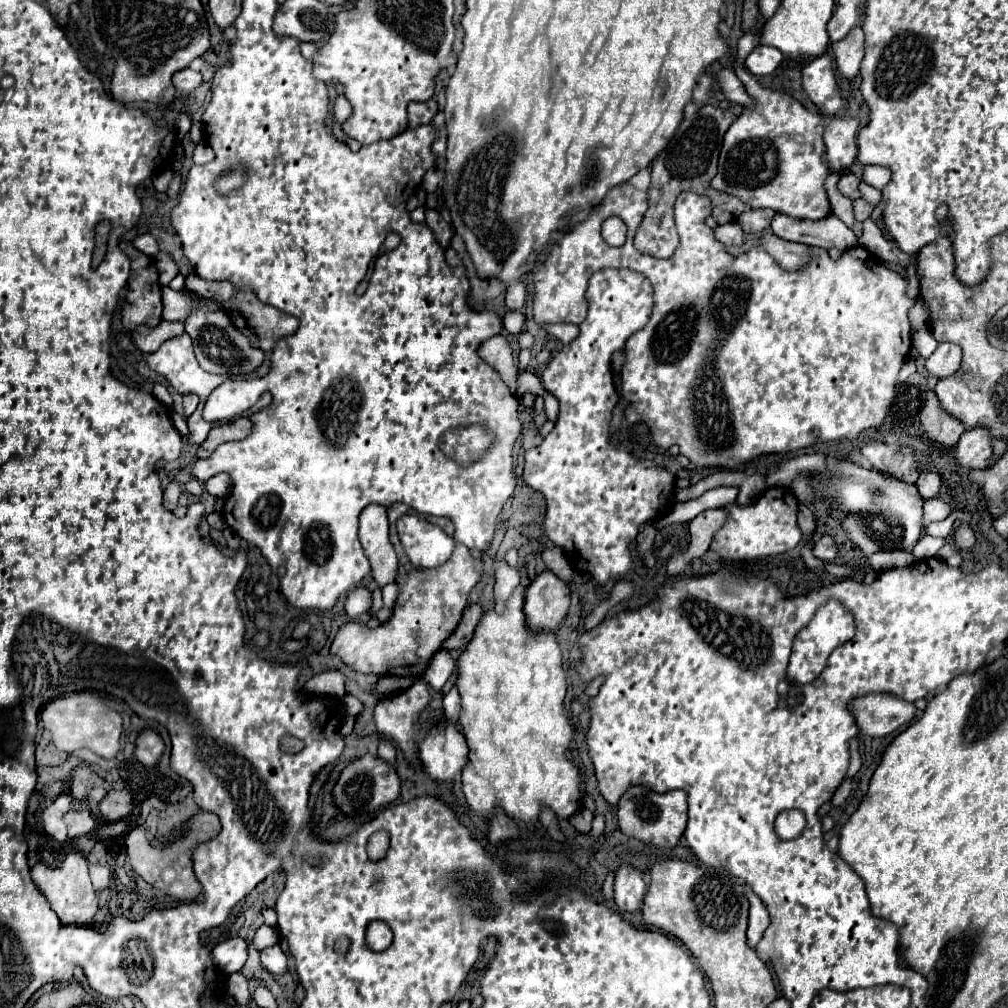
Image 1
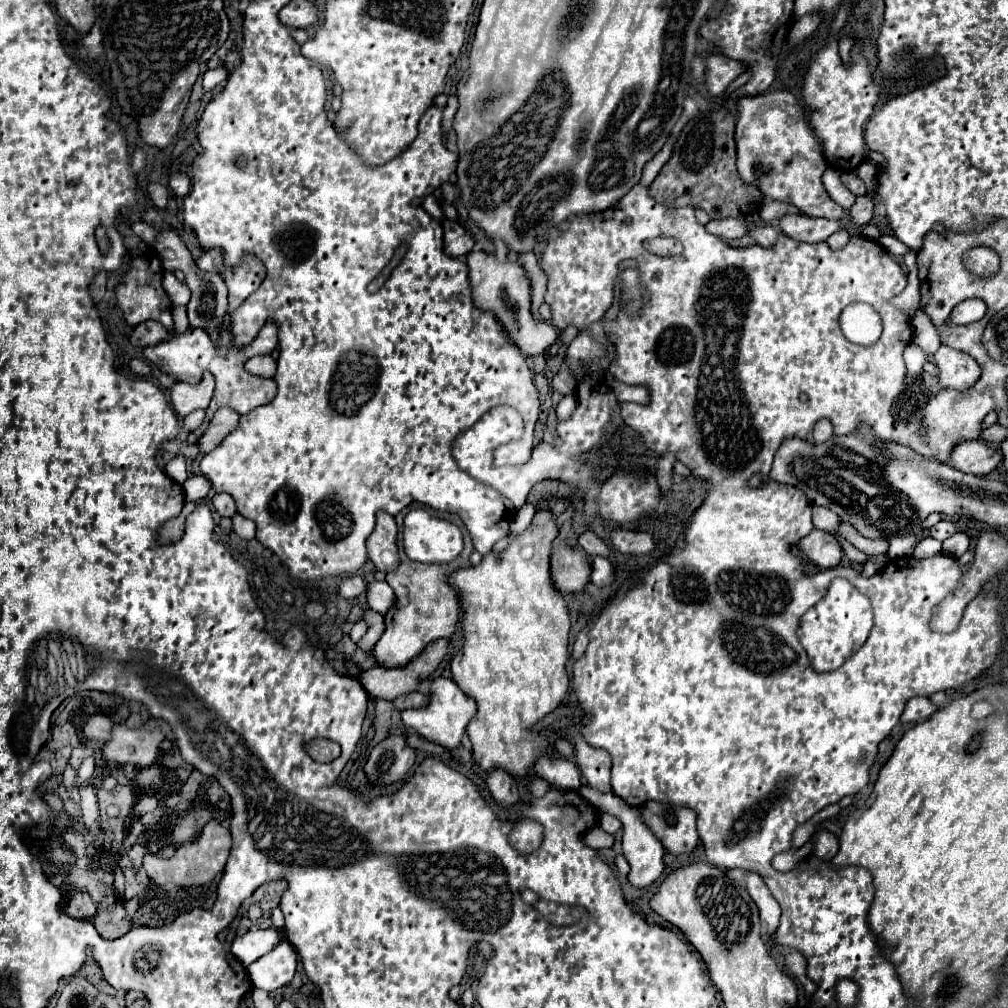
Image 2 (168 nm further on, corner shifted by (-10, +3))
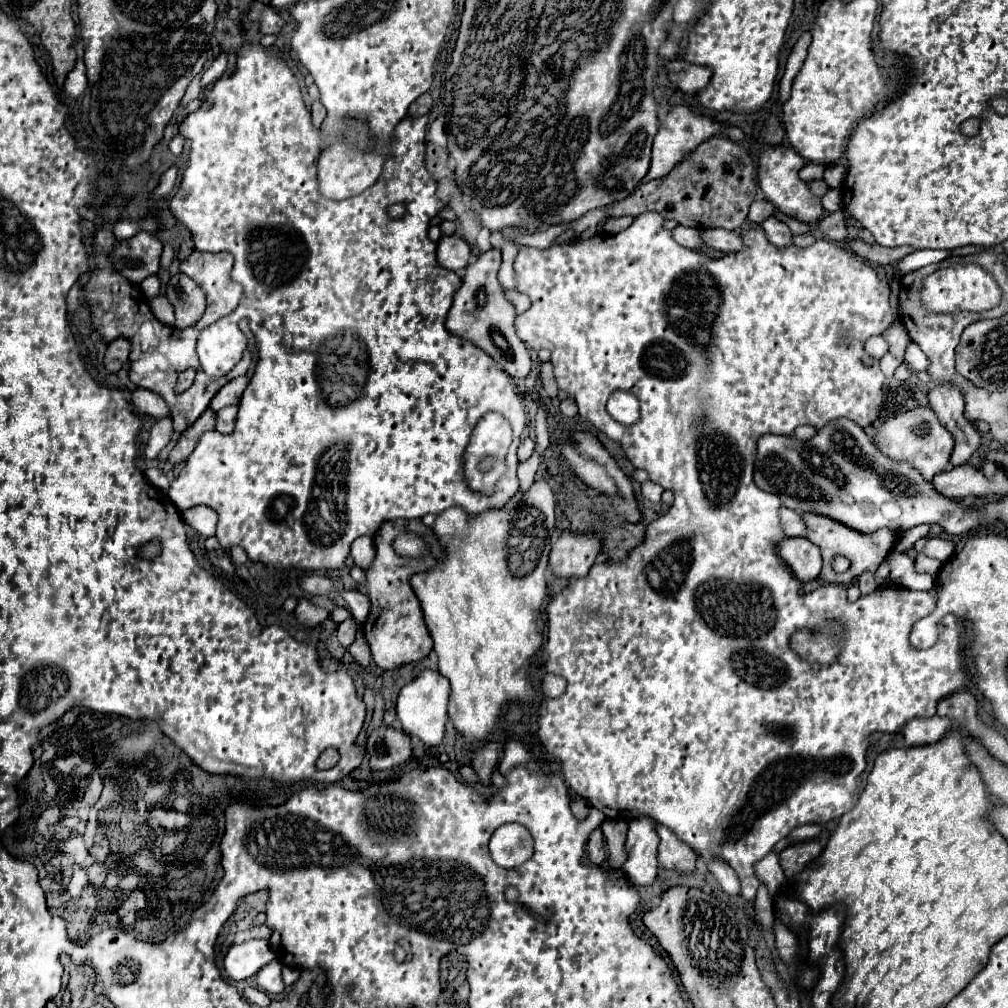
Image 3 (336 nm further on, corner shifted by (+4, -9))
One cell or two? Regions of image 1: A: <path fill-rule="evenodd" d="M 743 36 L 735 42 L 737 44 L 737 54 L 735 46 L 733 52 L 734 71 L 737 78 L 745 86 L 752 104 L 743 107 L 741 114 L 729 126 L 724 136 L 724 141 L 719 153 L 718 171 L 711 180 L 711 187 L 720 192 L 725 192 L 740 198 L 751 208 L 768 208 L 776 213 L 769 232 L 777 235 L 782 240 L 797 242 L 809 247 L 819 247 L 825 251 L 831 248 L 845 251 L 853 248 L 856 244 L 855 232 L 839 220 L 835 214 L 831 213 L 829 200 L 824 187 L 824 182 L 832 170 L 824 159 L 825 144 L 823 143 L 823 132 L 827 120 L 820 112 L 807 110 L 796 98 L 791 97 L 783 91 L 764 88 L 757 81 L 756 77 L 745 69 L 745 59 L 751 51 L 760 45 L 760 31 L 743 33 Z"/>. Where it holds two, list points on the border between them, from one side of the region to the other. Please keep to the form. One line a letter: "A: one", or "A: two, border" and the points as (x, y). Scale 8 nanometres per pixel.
A: two, border (776, 213), (813, 220), (830, 213)

